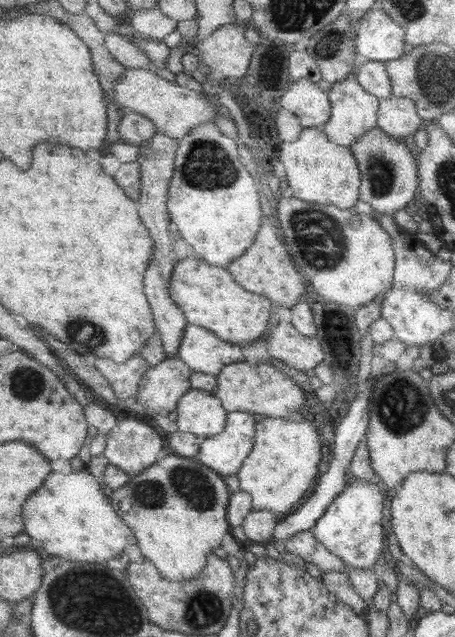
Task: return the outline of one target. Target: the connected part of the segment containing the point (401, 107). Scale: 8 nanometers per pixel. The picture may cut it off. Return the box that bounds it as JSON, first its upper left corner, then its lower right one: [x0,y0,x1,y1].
[377,96,424,139]

